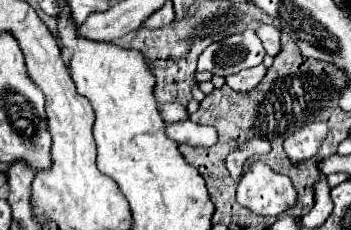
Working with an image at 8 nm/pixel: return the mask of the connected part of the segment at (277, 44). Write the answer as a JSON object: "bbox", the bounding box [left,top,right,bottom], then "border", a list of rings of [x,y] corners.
{"bbox":[257,24,281,56],"border":[[[265,24],[261,30],[257,30],[257,34],[261,36],[261,42],[269,56],[277,56],[281,52],[281,30]]]}

